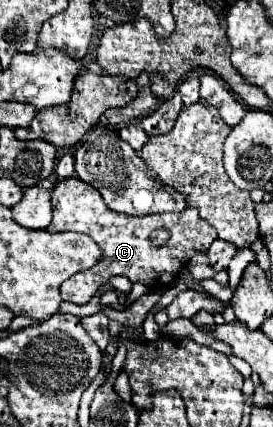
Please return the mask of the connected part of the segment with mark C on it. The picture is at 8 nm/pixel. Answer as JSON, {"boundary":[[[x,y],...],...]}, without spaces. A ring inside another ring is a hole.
{"boundary":[[[76,177],[66,179],[54,187],[52,223],[48,229],[54,233],[60,231],[86,233],[94,241],[98,241],[104,251],[102,263],[94,265],[88,271],[80,271],[62,283],[60,287],[62,299],[76,305],[86,305],[96,295],[96,291],[114,275],[124,275],[132,283],[142,283],[148,289],[162,289],[172,283],[172,279],[184,269],[184,265],[192,259],[194,253],[206,253],[210,243],[218,237],[214,227],[200,219],[198,211],[190,207],[184,209],[182,213],[162,213],[146,217],[132,217],[110,211],[102,201],[100,193]],[[158,227],[166,227],[170,231],[170,241],[164,247],[156,249],[150,245],[148,235]]]}

